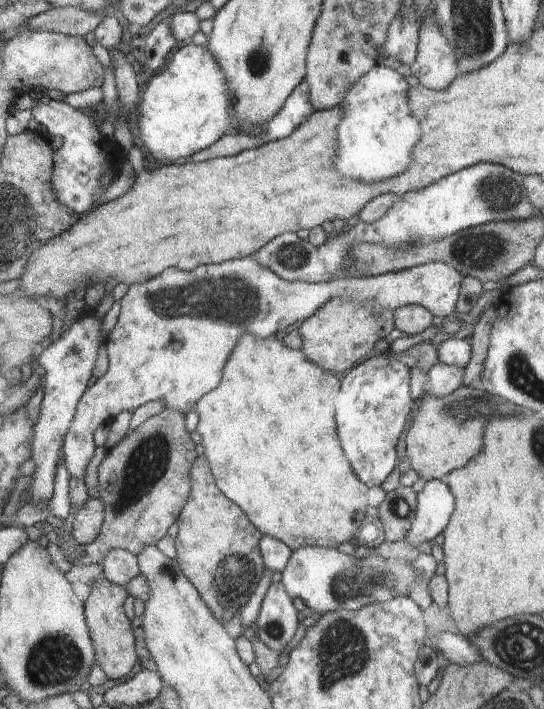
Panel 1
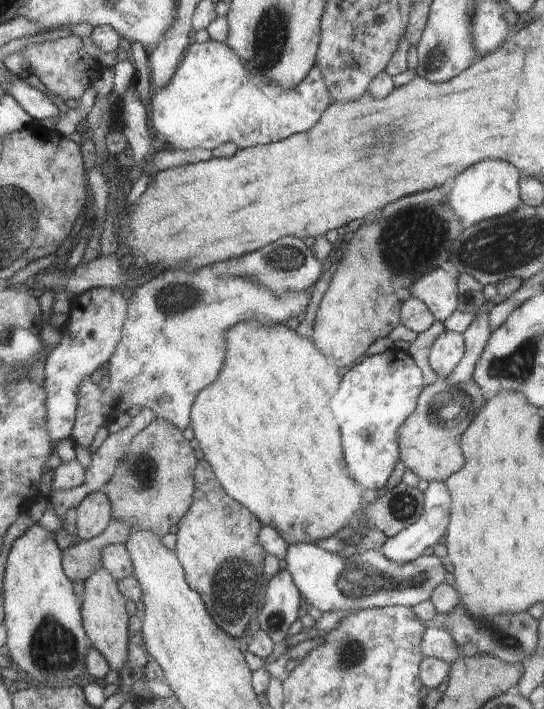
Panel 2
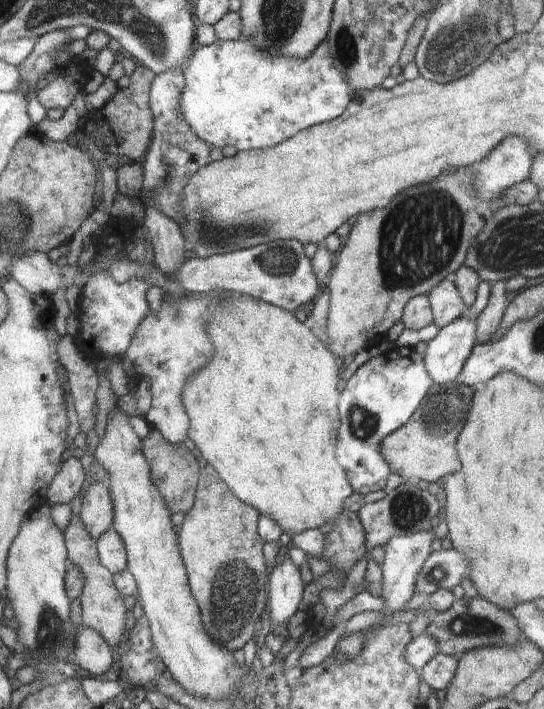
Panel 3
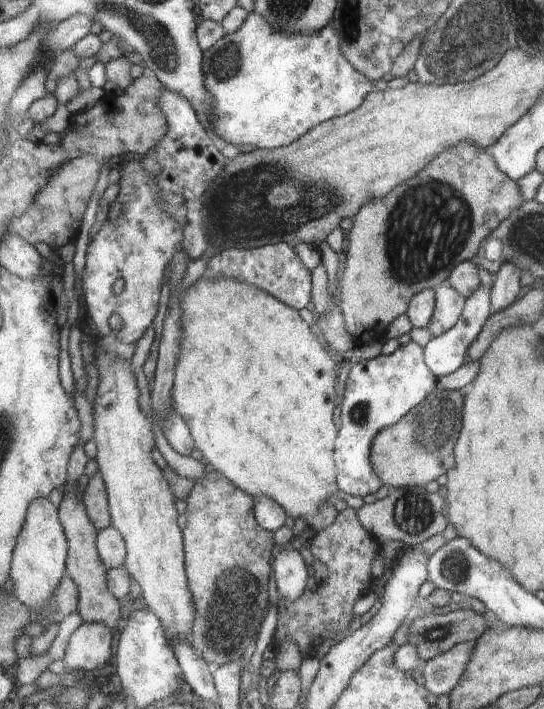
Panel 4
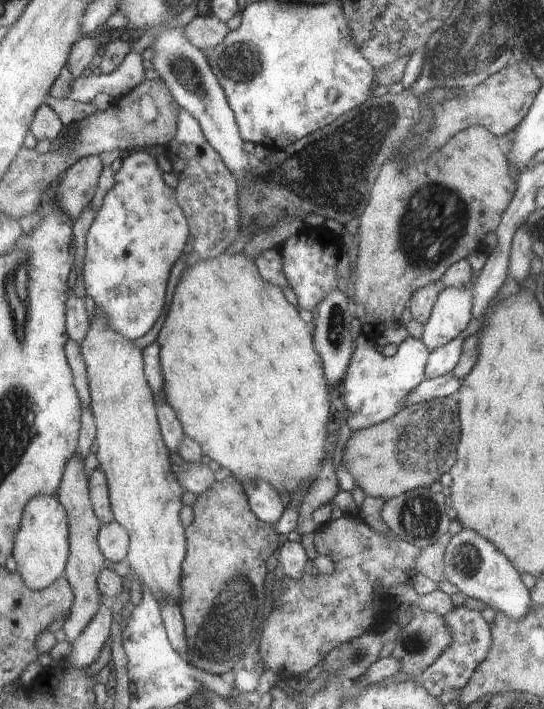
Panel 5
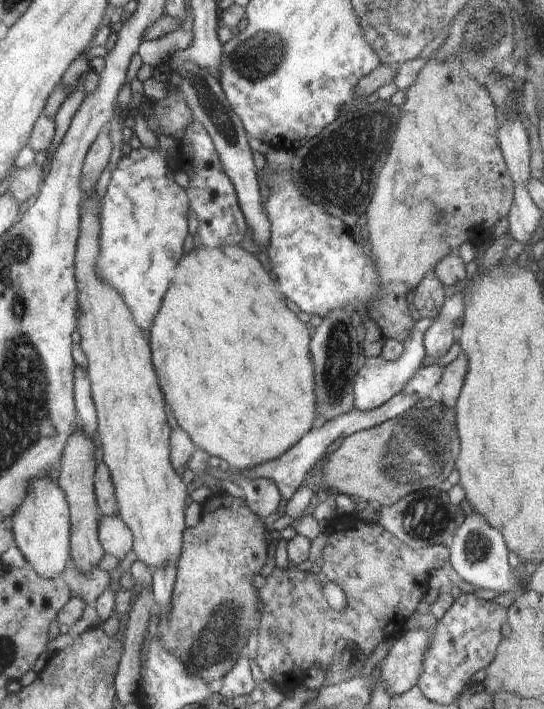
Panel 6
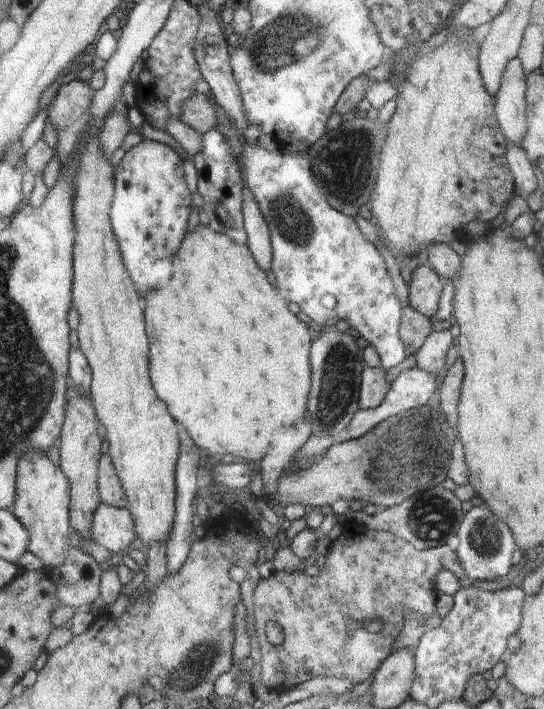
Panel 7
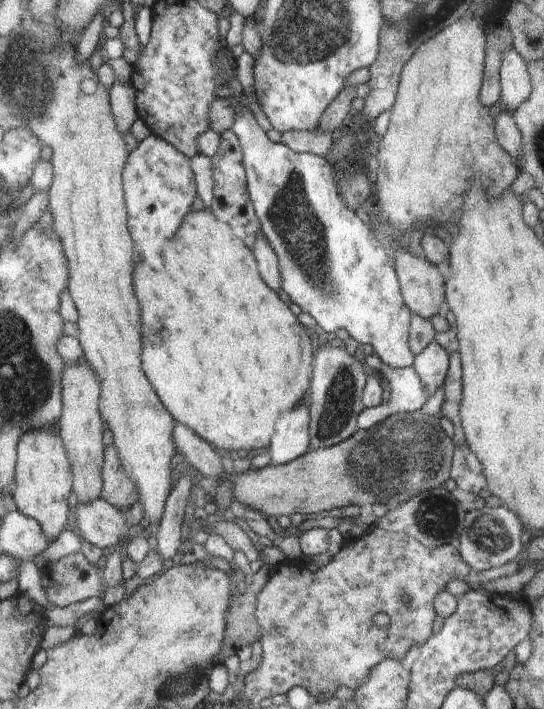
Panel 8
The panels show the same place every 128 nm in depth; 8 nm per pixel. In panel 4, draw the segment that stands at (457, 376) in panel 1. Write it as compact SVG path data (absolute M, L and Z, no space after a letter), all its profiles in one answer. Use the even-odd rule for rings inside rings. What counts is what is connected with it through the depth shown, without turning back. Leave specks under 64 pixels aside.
M502 264L493 276L490 291L491 310L496 313L504 310L516 301L521 290L520 274L522 270L514 264Z

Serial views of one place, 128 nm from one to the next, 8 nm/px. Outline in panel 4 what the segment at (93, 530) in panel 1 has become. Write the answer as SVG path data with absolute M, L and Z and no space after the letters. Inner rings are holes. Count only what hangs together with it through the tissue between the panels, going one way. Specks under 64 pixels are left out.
M101 471L91 478L84 493L84 502L86 502L90 518L100 532L113 525L109 490L105 476Z

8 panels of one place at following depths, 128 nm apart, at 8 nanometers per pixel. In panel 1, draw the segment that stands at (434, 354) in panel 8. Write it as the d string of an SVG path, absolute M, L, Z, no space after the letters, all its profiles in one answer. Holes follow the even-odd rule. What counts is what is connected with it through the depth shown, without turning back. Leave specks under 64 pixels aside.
M254 257L236 258L224 263L202 265L194 270L183 271L169 268L148 282L131 285L121 300L121 313L110 333L107 348L110 356L108 372L97 380L80 402L78 416L74 420L70 434L66 436L64 450L71 476L86 478L90 462L96 454L96 433L102 425L110 423L122 411L135 412L149 402L162 400L166 408L186 412L195 410L202 396L213 391L221 383L225 364L237 347L238 340L248 332L256 338L275 336L280 330L289 330L304 323L330 300L374 300L382 308L403 307L408 304L429 309L434 316L445 321L455 316L456 297L459 295L462 274L449 264L432 261L395 273L378 276L337 278L323 283L288 282L276 276L272 270L258 264Z

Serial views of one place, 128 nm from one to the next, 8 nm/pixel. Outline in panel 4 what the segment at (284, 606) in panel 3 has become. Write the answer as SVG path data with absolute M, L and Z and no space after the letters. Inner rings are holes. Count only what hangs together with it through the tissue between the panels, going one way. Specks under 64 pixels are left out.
M280 548L274 558L274 578L280 598L296 600L306 590L311 570L304 564L300 552L293 548Z

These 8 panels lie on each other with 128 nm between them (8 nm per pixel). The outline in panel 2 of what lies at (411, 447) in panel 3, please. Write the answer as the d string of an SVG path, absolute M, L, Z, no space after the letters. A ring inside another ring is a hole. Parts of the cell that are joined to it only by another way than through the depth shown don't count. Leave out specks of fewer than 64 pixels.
M439 376L433 384L426 385L417 410L405 420L398 432L398 446L406 470L411 470L420 480L448 480L465 466L461 440L482 406L486 403L484 390L471 380L454 384Z

